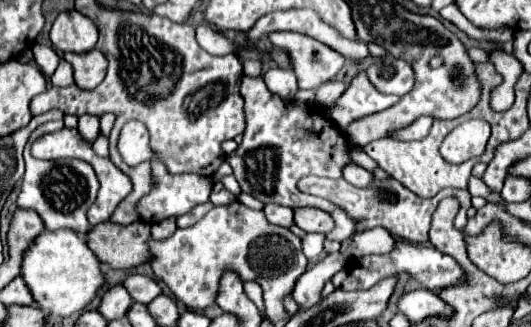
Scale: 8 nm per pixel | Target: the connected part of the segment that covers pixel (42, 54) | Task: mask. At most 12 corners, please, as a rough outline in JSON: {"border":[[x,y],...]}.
{"border":[[34,44],[34,58],[46,76],[60,64],[52,48]]}

